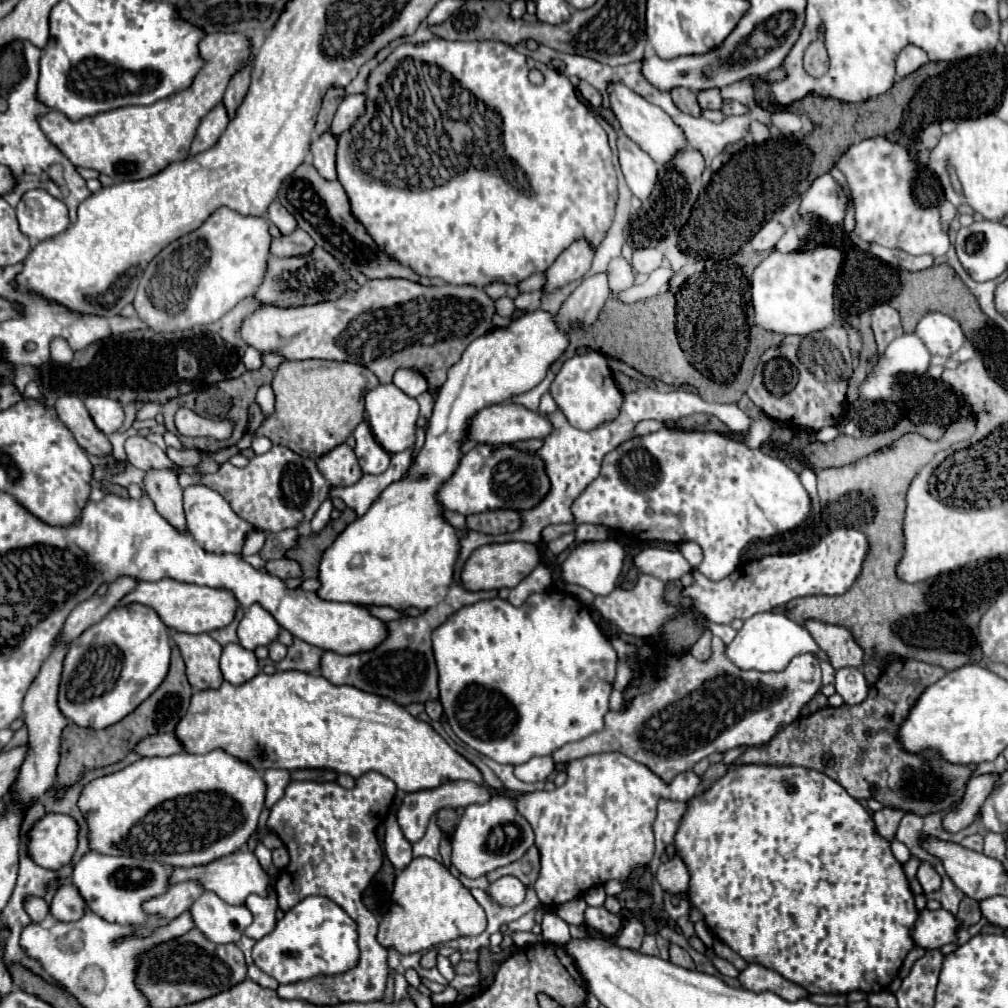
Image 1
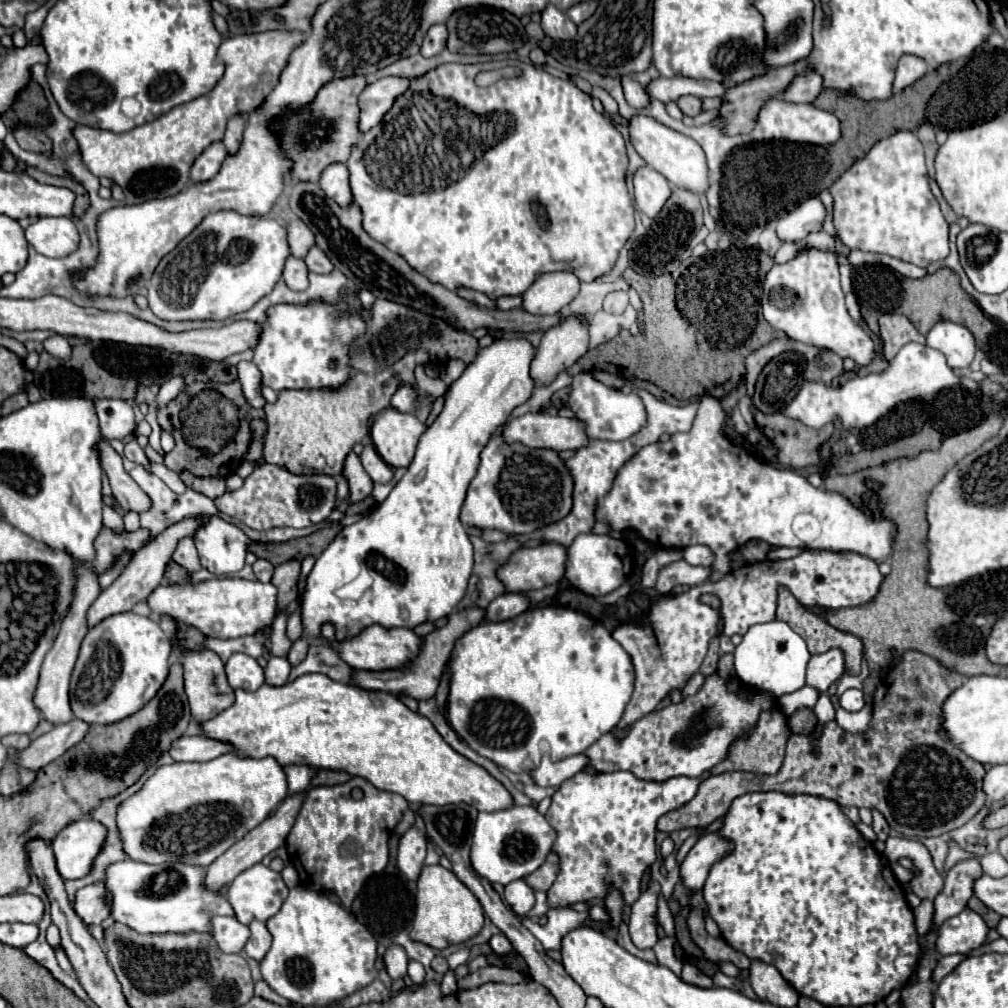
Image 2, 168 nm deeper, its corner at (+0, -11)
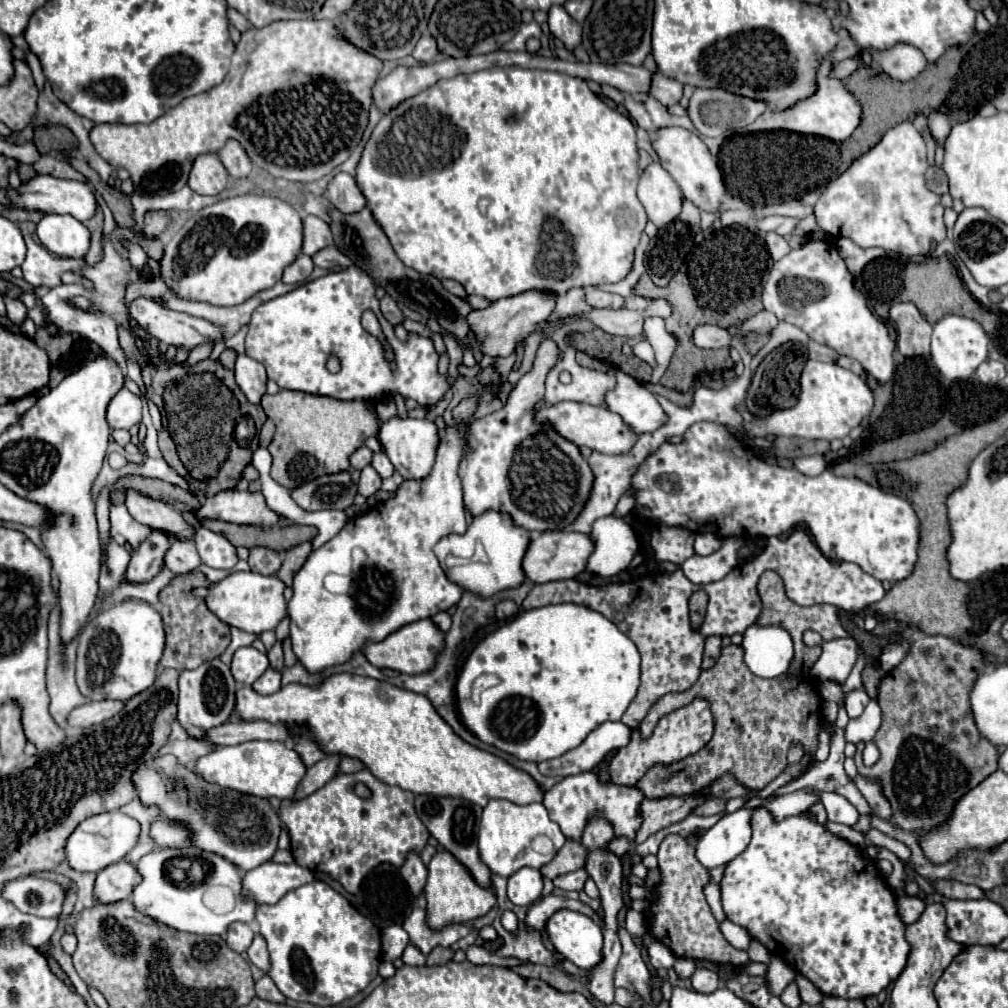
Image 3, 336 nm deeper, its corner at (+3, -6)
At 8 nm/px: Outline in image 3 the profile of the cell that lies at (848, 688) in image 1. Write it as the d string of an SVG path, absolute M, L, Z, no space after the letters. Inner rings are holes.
M855 689L855 691L849 691L847 697L845 697L845 709L849 713L849 717L859 717L861 711L865 709L869 697L863 689Z

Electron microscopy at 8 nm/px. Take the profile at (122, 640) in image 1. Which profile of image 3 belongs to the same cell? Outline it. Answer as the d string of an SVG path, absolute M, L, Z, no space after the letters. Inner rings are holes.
M131 599L131 601L123 601L121 605L101 609L95 619L89 619L89 623L83 627L79 635L77 661L75 661L75 677L77 677L79 691L85 695L87 701L103 701L103 699L127 701L135 697L137 693L151 687L153 681L157 679L163 645L165 645L163 621L161 615L151 605Z

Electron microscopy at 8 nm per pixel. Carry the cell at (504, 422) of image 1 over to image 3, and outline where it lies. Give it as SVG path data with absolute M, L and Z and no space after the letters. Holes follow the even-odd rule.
M565 401L565 403L557 403L551 407L539 409L535 413L535 421L541 425L551 425L567 441L571 441L579 447L585 445L599 453L617 455L617 453L627 451L627 447L631 447L631 443L635 443L635 433L629 431L629 427L619 419L619 415L615 415L613 411L607 411L605 407L593 407L593 405L585 405L585 403Z

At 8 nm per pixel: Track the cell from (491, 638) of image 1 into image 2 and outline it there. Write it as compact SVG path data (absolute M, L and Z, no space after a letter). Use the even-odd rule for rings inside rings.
M534 606L524 614L506 622L480 622L476 628L466 632L456 642L450 660L450 670L452 670L452 678L450 678L450 696L448 696L448 710L446 710L446 718L450 726L472 750L494 760L498 766L510 772L532 772L540 764L542 754L546 752L554 762L572 754L582 754L586 748L590 748L590 744L594 744L594 740L598 740L602 734L616 728L634 690L634 666L628 652L610 636L610 632L600 622L594 624L592 618L562 606Z

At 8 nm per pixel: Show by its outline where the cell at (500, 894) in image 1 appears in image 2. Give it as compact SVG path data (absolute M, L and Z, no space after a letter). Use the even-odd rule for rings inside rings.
M514 880L514 882L510 882L510 884L506 886L504 896L506 896L508 906L510 906L518 916L526 916L526 914L532 910L534 902L536 902L534 890L526 884L526 880Z

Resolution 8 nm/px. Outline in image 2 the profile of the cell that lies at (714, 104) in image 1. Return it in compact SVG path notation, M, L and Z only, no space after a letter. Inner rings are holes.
M680 96L676 100L676 104L682 110L682 114L686 114L686 116L696 116L696 114L700 114L700 108L702 108L702 100L696 96Z

